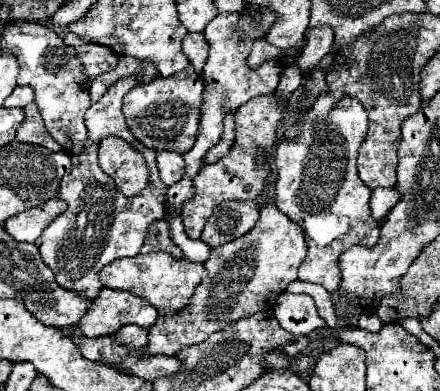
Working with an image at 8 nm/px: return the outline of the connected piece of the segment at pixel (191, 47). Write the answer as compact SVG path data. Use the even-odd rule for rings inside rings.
M187 34L183 40L183 54L199 74L207 62L207 40L203 40L203 34Z

